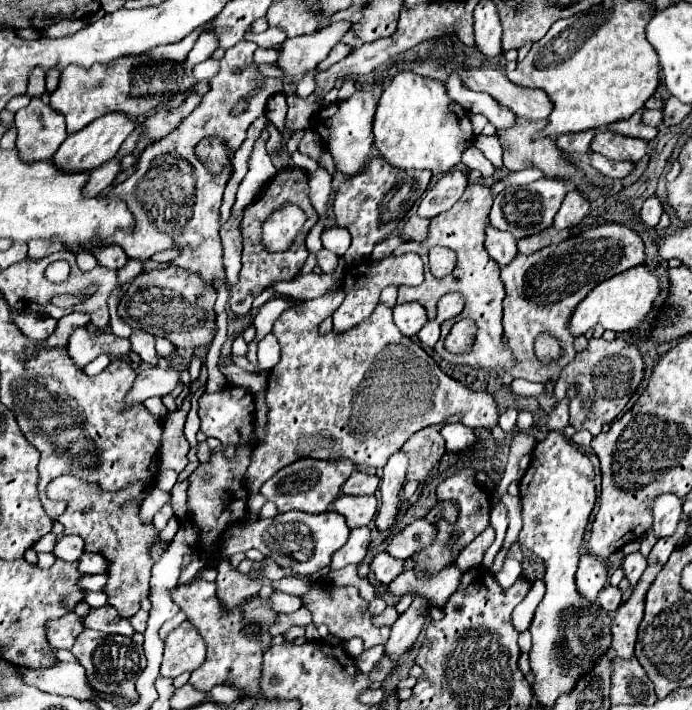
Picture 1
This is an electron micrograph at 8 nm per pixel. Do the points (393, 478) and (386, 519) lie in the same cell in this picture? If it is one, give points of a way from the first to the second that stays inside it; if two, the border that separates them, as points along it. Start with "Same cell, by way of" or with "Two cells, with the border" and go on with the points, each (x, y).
Same cell, by way of (388, 499)

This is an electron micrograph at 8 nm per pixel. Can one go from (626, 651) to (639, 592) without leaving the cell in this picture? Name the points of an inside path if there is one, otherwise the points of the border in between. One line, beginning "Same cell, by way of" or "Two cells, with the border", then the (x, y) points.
Same cell, by way of (620, 637), (629, 626)

